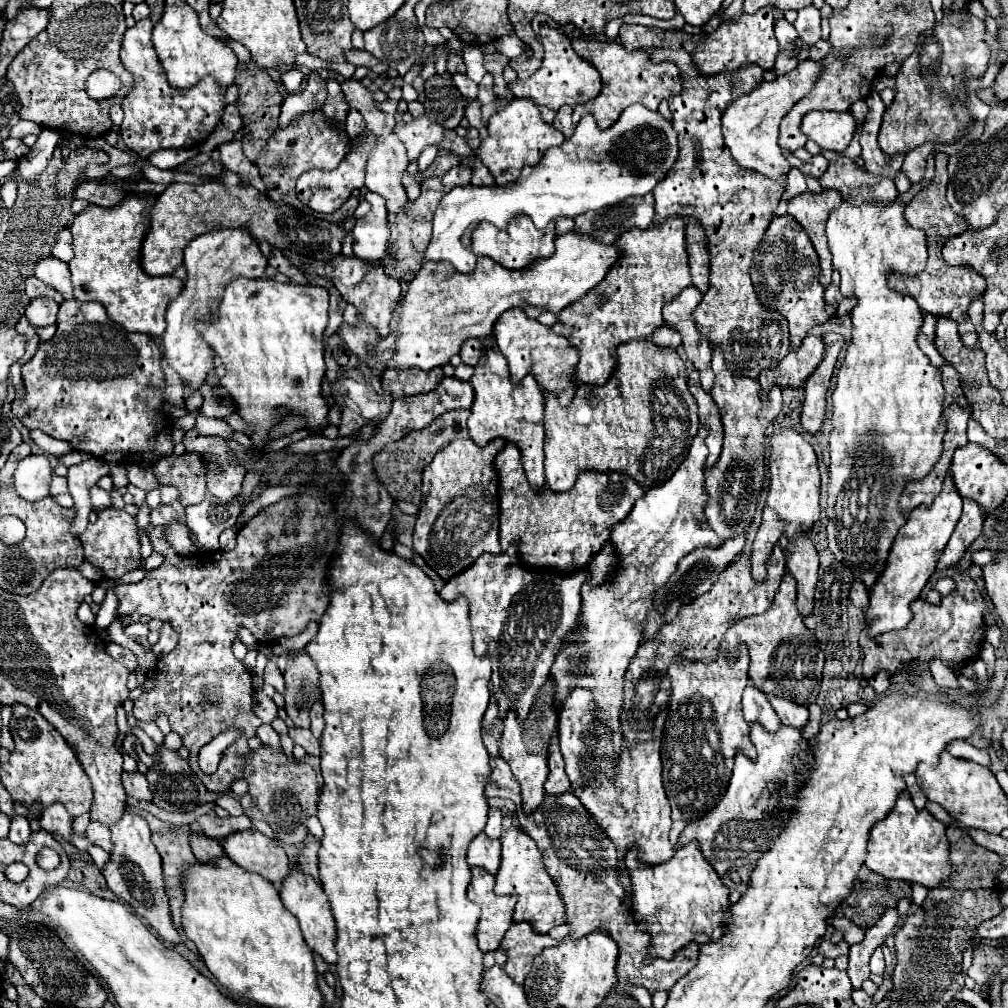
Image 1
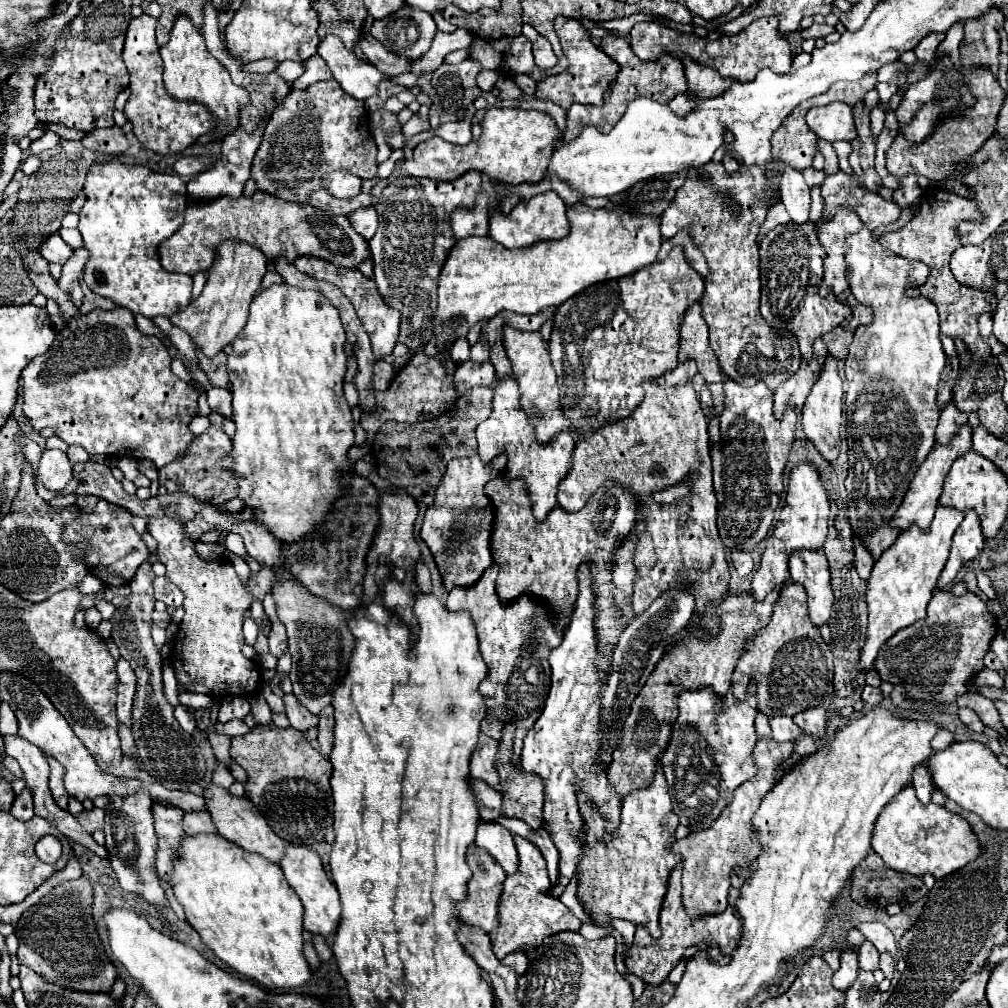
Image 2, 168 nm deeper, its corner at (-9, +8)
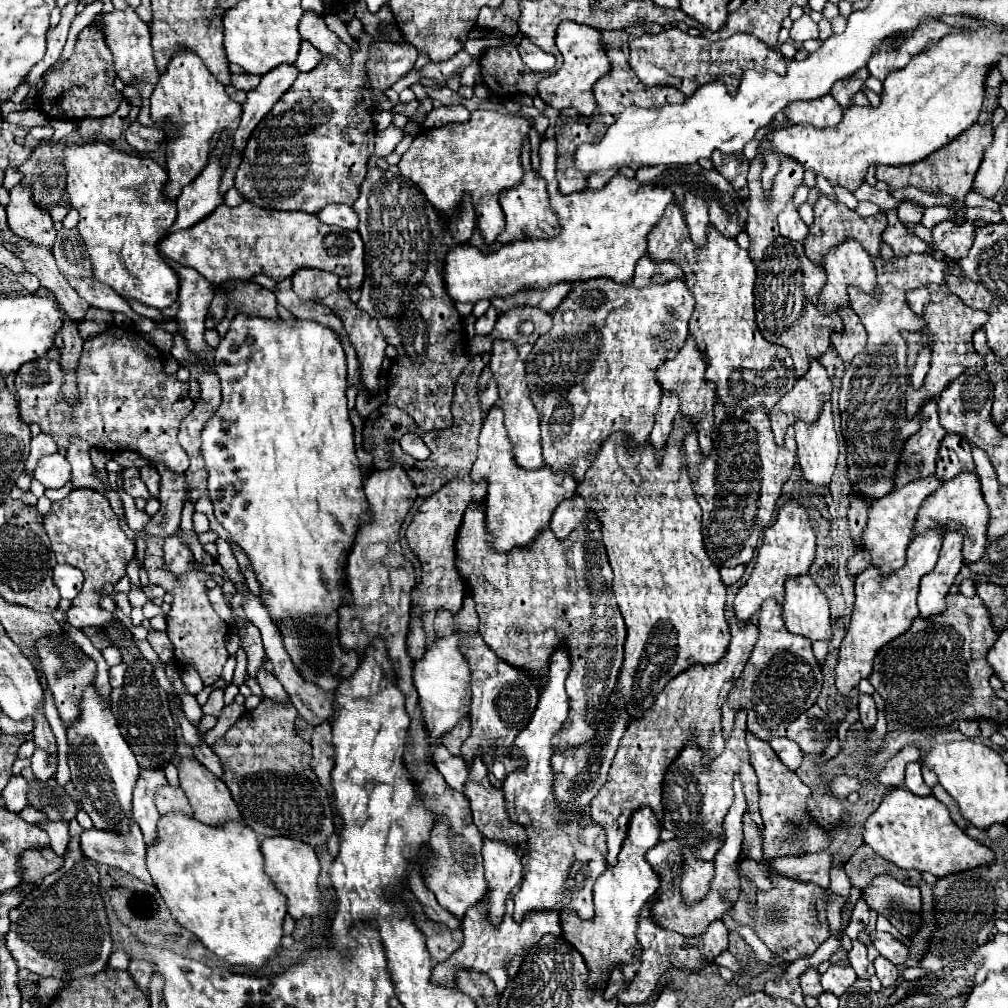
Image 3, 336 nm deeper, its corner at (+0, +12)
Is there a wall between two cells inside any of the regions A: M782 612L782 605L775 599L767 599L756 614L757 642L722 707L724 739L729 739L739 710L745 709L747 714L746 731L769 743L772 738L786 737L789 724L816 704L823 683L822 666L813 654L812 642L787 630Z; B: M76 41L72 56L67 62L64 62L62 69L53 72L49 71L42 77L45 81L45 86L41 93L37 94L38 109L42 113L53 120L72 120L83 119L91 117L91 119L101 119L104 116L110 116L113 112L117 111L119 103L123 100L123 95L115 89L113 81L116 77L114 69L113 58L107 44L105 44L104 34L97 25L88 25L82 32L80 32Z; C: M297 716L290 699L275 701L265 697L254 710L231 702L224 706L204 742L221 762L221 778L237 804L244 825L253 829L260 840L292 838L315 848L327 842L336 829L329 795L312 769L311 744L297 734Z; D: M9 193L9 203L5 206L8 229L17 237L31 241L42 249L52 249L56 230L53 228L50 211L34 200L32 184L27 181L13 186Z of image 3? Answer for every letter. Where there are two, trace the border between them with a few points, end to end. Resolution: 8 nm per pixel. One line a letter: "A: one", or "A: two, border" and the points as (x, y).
A: one
B: one
C: two, border (245, 709), (227, 729), (210, 747)
D: one

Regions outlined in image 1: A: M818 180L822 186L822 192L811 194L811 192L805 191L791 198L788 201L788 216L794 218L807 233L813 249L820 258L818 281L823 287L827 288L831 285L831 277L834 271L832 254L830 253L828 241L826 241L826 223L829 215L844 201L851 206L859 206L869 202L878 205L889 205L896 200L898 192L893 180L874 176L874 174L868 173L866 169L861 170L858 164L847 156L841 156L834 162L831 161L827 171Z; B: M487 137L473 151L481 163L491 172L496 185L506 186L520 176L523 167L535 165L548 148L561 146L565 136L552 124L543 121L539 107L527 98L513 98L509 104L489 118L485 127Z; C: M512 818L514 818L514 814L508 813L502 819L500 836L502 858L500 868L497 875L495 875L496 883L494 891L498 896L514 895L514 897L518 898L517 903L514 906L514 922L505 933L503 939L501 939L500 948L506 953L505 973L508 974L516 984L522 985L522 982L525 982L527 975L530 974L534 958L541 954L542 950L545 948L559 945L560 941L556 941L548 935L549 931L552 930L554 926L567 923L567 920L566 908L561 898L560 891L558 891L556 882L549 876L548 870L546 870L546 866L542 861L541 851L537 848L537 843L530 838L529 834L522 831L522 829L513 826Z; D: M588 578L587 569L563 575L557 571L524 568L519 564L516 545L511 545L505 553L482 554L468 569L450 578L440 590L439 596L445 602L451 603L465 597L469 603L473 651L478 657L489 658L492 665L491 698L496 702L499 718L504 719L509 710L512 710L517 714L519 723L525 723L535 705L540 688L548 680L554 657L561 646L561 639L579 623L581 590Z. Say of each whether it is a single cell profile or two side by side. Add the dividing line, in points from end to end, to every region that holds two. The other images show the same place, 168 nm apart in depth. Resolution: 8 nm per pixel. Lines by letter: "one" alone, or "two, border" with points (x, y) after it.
A: two, border (822, 191), (824, 189), (834, 189), (844, 200)
B: one
C: two, border (514, 921), (524, 921), (536, 933), (547, 934)
D: one

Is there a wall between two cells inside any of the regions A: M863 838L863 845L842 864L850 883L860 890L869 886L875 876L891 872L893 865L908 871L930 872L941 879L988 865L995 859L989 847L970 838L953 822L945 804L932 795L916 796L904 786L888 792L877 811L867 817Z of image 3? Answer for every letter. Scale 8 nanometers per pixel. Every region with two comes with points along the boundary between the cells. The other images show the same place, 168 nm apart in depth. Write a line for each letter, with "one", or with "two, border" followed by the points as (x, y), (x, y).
A: two, border (863, 843), (866, 843), (875, 852), (894, 864)

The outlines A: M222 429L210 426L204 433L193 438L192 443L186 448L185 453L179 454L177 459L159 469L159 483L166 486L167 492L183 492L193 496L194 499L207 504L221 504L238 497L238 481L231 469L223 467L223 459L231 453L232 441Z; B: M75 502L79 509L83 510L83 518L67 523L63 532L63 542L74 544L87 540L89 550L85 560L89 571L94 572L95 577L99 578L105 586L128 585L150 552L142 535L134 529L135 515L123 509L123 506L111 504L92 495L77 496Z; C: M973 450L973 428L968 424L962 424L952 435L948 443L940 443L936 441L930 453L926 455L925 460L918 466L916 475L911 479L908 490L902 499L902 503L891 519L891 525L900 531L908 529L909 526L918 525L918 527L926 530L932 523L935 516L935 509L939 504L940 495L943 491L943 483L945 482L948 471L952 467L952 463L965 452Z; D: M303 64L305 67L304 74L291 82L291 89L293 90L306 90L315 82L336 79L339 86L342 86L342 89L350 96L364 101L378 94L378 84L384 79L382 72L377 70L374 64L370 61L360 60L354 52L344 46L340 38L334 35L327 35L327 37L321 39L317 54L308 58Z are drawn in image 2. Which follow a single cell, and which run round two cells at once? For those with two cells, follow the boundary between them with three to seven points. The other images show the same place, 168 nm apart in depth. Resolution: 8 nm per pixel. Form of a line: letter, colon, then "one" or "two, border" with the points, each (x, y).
A: one
B: one
C: one
D: two, border (317, 53), (329, 68), (333, 78)

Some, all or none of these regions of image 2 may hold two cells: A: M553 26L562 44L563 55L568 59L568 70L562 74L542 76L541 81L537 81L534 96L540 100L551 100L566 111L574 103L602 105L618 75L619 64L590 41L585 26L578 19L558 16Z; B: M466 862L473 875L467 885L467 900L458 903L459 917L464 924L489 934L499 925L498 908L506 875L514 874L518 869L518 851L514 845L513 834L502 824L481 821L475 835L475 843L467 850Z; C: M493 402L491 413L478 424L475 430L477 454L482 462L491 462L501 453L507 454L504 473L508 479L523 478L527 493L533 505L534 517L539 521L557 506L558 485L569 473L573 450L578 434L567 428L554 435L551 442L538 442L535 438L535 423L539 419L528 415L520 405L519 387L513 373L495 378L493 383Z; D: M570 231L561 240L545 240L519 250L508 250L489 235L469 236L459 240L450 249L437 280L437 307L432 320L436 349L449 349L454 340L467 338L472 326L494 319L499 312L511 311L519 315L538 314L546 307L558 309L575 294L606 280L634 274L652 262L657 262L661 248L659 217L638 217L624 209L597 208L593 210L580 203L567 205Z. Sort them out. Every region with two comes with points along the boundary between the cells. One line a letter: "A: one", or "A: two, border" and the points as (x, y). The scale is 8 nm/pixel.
A: one
B: two, border (474, 844), (481, 849), (485, 849), (506, 874)
C: one
D: one

